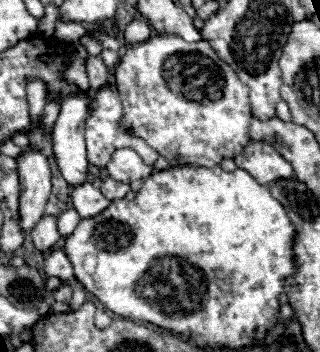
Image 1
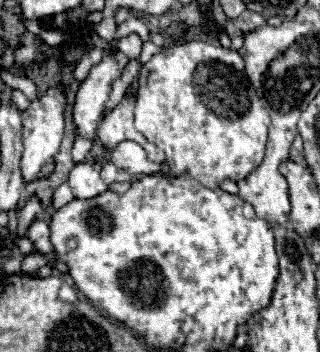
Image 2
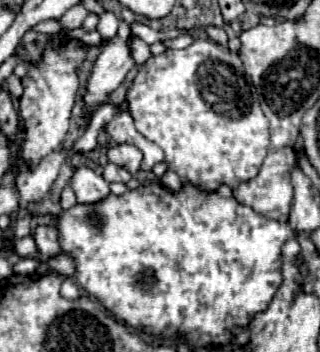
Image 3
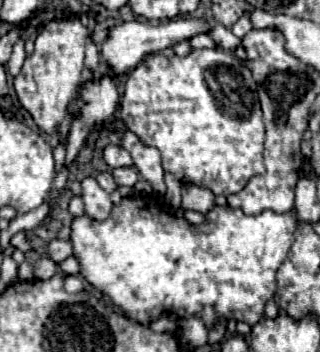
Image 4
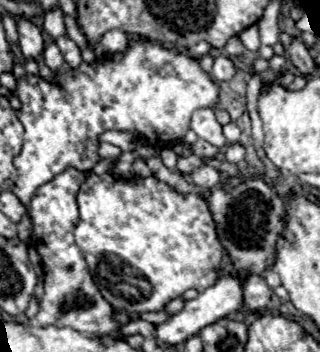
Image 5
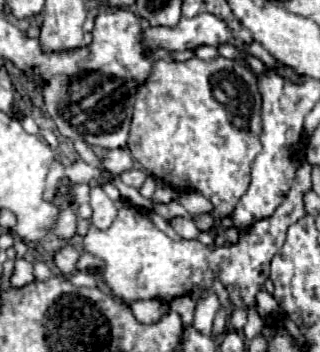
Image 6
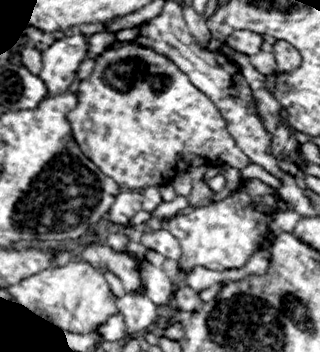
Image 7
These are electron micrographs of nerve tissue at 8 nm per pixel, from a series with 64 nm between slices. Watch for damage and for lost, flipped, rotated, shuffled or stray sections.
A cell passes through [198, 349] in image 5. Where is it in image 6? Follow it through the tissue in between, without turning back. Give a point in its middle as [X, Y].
[192, 3]

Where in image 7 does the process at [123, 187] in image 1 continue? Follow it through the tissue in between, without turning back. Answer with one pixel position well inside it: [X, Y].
[151, 196]

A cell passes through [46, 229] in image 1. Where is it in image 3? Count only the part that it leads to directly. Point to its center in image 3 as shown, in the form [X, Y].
[23, 227]

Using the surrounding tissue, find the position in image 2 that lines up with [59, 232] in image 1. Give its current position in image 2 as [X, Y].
[47, 201]

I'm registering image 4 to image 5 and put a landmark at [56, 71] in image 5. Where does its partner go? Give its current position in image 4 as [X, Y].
[220, 311]

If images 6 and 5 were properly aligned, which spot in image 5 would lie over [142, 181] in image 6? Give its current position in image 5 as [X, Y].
[175, 165]

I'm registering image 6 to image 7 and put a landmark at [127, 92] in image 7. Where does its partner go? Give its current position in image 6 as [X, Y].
[214, 104]

